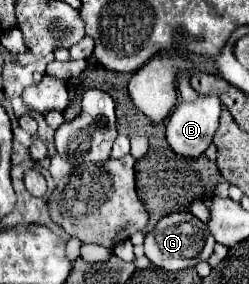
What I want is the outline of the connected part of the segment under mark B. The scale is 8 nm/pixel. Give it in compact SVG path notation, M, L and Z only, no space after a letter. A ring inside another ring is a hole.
M200 96L194 102L182 100L166 120L166 140L180 156L202 156L218 128L222 104L216 96Z

